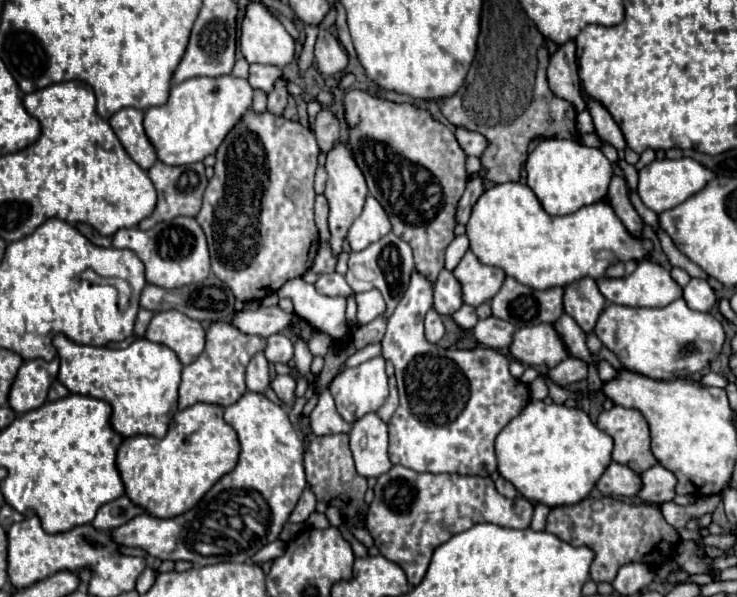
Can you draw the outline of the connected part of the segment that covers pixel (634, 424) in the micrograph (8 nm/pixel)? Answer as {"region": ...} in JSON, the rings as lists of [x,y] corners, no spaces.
{"region":[[[612,406],[610,410],[598,416],[596,426],[608,436],[612,436],[614,440],[612,460],[614,462],[632,468],[636,474],[656,464],[650,452],[648,424],[638,410]]]}

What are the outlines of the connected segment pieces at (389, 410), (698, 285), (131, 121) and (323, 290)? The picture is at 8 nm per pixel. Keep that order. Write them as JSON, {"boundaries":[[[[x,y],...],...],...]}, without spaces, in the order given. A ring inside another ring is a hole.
{"boundaries":[[[[390,378],[390,396],[386,398],[386,402],[382,404],[382,408],[378,410],[378,416],[384,420],[384,422],[388,422],[390,420],[390,416],[394,414],[394,410],[398,408],[398,392],[396,392],[396,380],[394,378]]],[[[692,278],[686,286],[684,286],[684,300],[692,310],[698,312],[708,312],[714,304],[716,304],[716,296],[714,290],[710,288],[710,284],[706,280],[700,278]]],[[[122,108],[110,118],[110,126],[122,142],[128,156],[142,168],[148,170],[156,162],[156,152],[142,128],[144,112],[138,108]]],[[[332,272],[332,274],[322,274],[318,280],[316,280],[316,290],[320,294],[326,294],[326,296],[350,296],[354,294],[354,290],[350,288],[350,284],[346,282],[346,278],[338,272]]]]}

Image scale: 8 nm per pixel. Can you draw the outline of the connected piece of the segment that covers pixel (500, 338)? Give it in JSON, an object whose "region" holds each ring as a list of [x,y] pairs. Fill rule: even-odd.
{"region":[[[494,316],[486,318],[486,320],[480,320],[472,334],[474,334],[474,340],[486,348],[494,348],[494,350],[506,350],[510,346],[510,340],[512,340],[512,334],[514,334],[514,326],[512,324],[506,324],[504,320],[498,320]]]}

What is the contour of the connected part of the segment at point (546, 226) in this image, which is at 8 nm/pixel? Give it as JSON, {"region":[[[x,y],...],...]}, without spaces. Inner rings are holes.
{"region":[[[504,182],[484,190],[472,208],[466,236],[470,250],[482,264],[502,268],[534,290],[566,286],[584,276],[598,280],[610,264],[642,260],[652,248],[650,242],[630,236],[606,200],[568,216],[550,216],[534,192],[520,182]]]}

